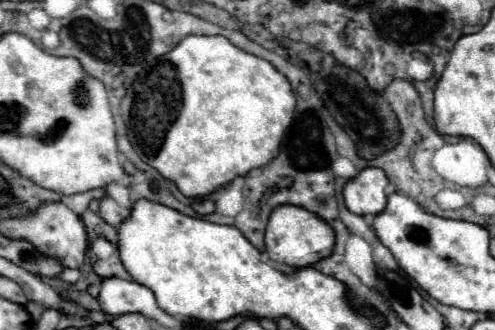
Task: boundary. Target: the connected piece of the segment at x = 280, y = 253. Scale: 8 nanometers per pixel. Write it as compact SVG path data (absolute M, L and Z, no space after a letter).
M282 205L272 211L272 219L266 227L266 253L276 263L286 263L290 267L306 267L312 265L332 253L334 247L334 231L310 211L294 205Z

